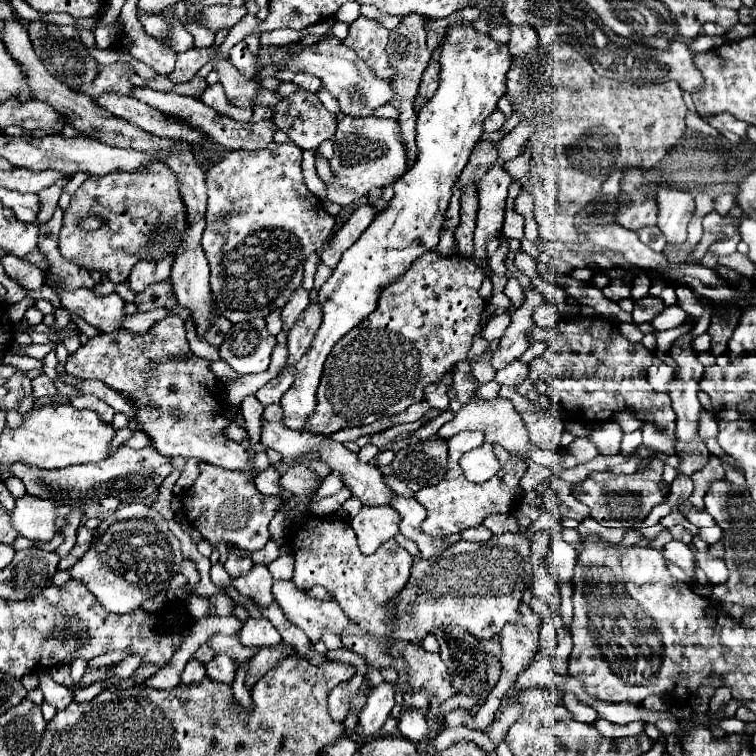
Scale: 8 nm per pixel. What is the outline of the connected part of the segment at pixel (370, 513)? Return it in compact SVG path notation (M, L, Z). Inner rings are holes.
M390 505L362 507L360 513L350 521L364 555L372 555L384 541L392 539L398 533L398 523L398 511Z

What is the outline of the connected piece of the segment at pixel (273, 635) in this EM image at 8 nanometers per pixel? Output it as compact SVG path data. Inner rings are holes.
M260 617L260 619L248 619L244 623L244 627L238 631L238 639L244 645L260 645L260 647L264 647L264 645L276 645L276 643L282 641L280 633L264 617Z

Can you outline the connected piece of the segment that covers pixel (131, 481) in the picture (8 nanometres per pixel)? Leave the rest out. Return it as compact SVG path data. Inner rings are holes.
M120 447L116 453L106 457L106 461L98 463L88 463L88 465L72 465L70 475L62 475L62 471L46 471L30 465L18 465L14 463L10 467L10 473L26 485L26 491L36 497L44 499L54 499L64 505L86 505L86 503L100 503L106 497L118 497L120 501L144 501L152 497L162 481L174 471L172 459L160 455L154 447L144 447L144 449L130 449L130 447Z

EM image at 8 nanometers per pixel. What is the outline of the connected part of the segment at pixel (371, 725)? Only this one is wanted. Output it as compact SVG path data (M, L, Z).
M384 681L384 683L380 683L378 687L372 687L372 689L370 689L370 693L368 693L368 703L366 703L366 707L362 709L360 721L358 721L358 727L356 727L356 731L358 731L360 735L364 735L366 739L378 735L378 731L382 729L384 721L388 719L392 707L396 705L394 695L396 695L394 685L388 683L388 681Z

